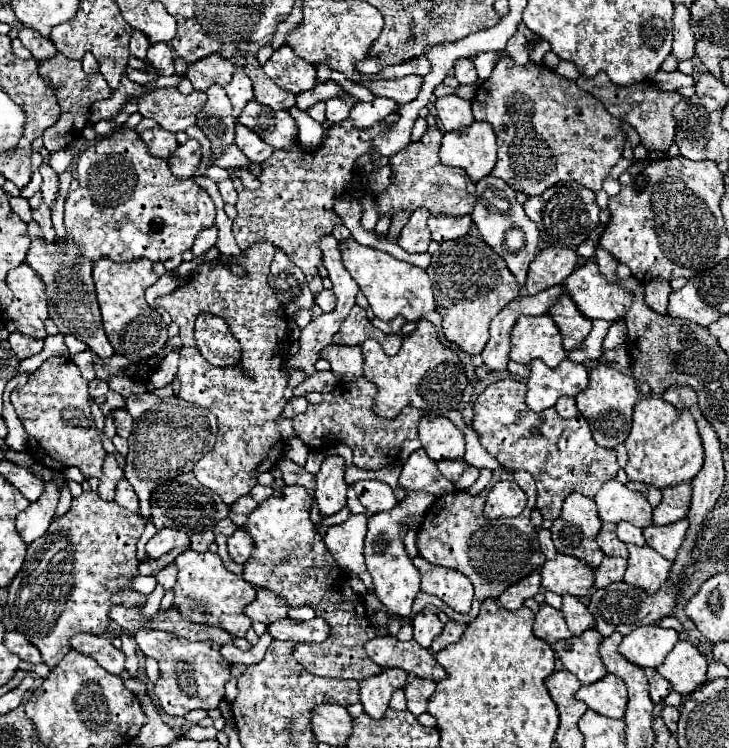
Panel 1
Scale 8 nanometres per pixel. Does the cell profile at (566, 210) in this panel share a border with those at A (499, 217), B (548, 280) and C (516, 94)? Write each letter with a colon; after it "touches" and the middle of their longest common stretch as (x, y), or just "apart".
A: touches (531, 220)
B: touches (563, 246)
C: touches (565, 181)

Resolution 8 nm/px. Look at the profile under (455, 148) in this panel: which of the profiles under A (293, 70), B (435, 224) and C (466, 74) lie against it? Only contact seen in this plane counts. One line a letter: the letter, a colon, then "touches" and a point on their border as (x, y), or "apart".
A: apart
B: apart
C: apart

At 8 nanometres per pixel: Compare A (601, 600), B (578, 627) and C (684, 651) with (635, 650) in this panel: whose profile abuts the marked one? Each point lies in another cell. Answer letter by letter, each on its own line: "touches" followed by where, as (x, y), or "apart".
A: touches (638, 627)
B: apart
C: touches (667, 654)

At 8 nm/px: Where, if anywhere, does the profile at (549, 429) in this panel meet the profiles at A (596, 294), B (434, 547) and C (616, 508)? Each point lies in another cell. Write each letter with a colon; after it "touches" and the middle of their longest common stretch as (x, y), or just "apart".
A: apart
B: touches (528, 472)
C: touches (602, 485)

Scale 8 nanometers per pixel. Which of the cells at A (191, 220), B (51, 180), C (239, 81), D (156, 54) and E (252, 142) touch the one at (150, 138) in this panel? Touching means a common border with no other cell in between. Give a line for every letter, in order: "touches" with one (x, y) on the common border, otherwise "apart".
A: touches (148, 150)
B: apart
C: apart
D: apart
E: apart

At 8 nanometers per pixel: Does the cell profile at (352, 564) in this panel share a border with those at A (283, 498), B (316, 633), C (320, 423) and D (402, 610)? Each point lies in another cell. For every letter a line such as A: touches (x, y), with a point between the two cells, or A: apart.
A: touches (330, 553)
B: apart
C: apart
D: touches (363, 546)

